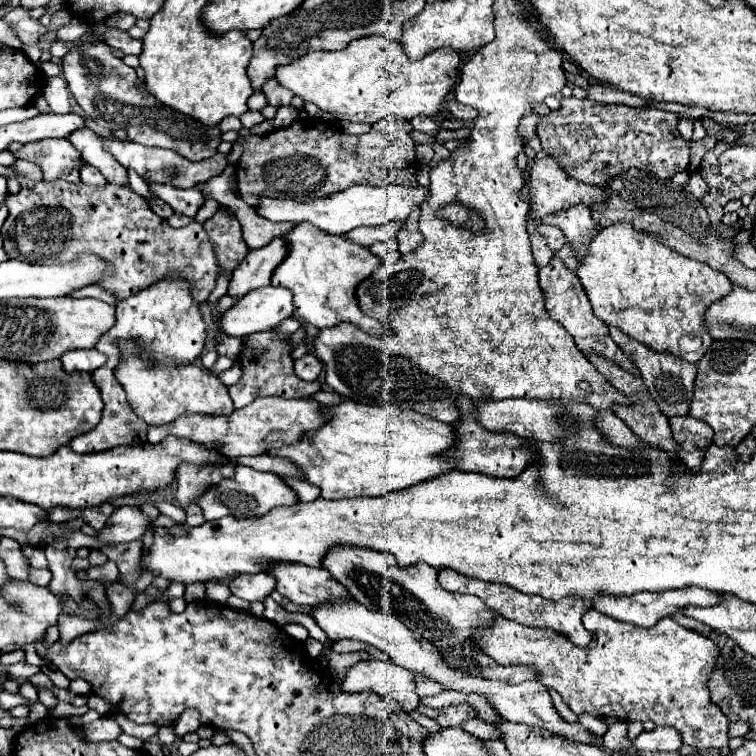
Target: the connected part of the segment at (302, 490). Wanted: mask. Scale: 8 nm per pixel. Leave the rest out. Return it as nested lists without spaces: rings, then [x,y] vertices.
[[[284,477],[284,481],[298,493],[300,501],[314,501],[320,497],[320,489],[314,485],[308,485],[304,479],[294,479],[294,477]]]

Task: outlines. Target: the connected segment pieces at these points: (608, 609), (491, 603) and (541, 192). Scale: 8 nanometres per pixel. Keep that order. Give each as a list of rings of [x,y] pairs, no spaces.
[[[684,587],[680,591],[660,591],[660,593],[636,593],[630,597],[612,597],[612,595],[598,595],[594,597],[594,609],[598,609],[604,615],[610,615],[612,619],[624,621],[624,623],[632,623],[638,627],[654,627],[656,621],[664,619],[664,617],[672,617],[682,613],[682,609],[686,609],[688,605],[694,607],[712,607],[716,603],[720,603],[722,593],[718,591],[700,591],[700,587]]]
[[[440,569],[438,571],[438,581],[446,591],[452,593],[466,593],[466,595],[476,595],[480,597],[488,607],[492,607],[496,613],[500,613],[506,619],[512,619],[516,623],[522,623],[526,627],[550,627],[560,635],[566,635],[576,647],[586,647],[592,639],[592,635],[584,629],[582,625],[582,615],[592,609],[590,599],[576,599],[576,597],[564,597],[560,601],[550,601],[550,599],[540,599],[538,595],[526,595],[516,591],[514,587],[508,587],[504,583],[486,583],[478,579],[468,579],[452,569]]]
[[[552,157],[538,159],[530,165],[528,175],[526,175],[526,185],[524,185],[520,195],[522,195],[524,201],[528,201],[532,219],[544,219],[546,215],[554,215],[554,213],[564,211],[564,209],[568,209],[572,205],[578,205],[578,203],[582,203],[586,207],[592,207],[596,203],[606,203],[608,201],[608,195],[602,187],[584,185],[584,183],[568,177]]]

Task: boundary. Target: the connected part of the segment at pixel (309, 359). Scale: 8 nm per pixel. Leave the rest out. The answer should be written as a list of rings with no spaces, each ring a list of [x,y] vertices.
[[[308,353],[300,359],[296,359],[294,371],[302,381],[314,381],[322,373],[322,363],[320,363],[320,359],[316,359],[314,353]]]

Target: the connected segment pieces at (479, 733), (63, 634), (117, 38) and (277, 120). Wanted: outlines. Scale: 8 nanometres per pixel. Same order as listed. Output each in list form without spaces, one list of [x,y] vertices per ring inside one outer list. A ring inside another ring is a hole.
[[[480,718],[465,721],[461,724],[461,727],[481,740],[497,740],[500,737],[500,732],[496,728],[482,721]]]
[[[62,615],[60,621],[58,621],[58,631],[60,631],[60,643],[62,645],[68,645],[72,639],[88,633],[88,631],[94,631],[98,625],[98,621],[86,621],[86,619],[80,619],[80,617],[74,617],[74,615]]]
[[[108,27],[106,33],[104,33],[104,41],[110,47],[120,49],[122,53],[130,53],[130,55],[140,55],[142,53],[142,41],[140,39],[132,39],[126,31],[120,31],[120,29]]]
[[[290,105],[290,107],[280,107],[278,113],[276,113],[276,117],[272,119],[272,125],[274,125],[274,129],[288,127],[288,125],[292,125],[296,119],[298,119],[298,111],[296,111],[292,105]]]

